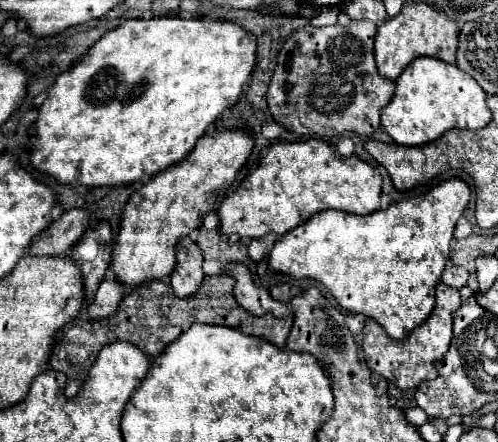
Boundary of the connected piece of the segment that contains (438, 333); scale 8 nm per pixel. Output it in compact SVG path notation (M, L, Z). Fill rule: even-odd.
M444 283L436 285L436 307L430 313L430 317L418 325L416 329L410 331L408 337L402 341L396 341L386 335L380 323L374 319L366 321L364 327L364 359L368 367L376 373L380 373L384 379L394 383L400 389L414 389L424 381L430 381L436 377L436 367L434 363L442 359L442 355L448 351L450 341L452 341L452 313L460 307L462 299L458 295L458 289L450 289Z

